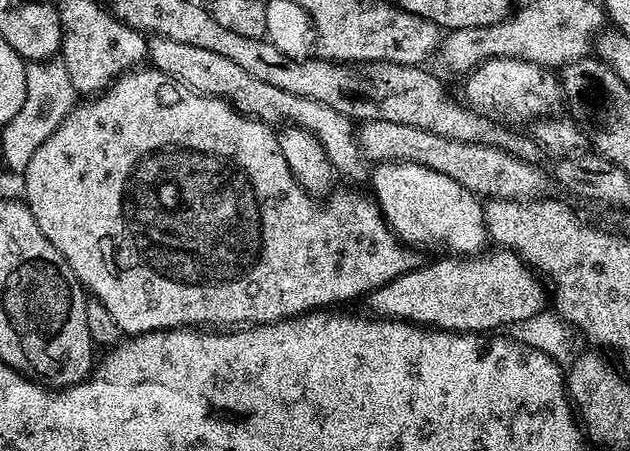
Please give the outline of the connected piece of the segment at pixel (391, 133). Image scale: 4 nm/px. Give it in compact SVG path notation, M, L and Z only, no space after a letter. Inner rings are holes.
M366 120L356 132L357 146L368 162L407 162L438 170L446 178L454 178L478 198L488 200L542 200L554 188L553 181L537 163L529 162L489 144L467 144L454 138L442 138L418 126L406 126L385 120Z

